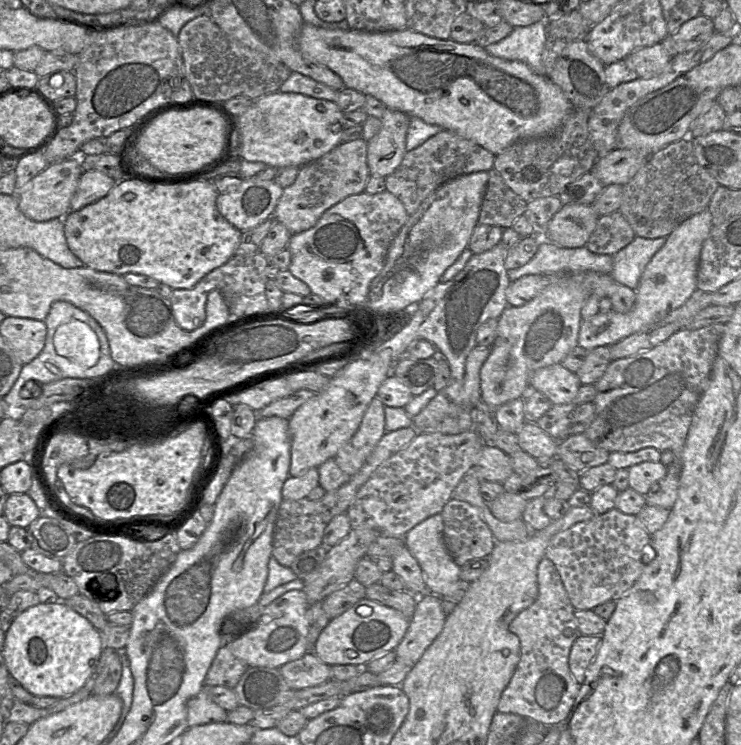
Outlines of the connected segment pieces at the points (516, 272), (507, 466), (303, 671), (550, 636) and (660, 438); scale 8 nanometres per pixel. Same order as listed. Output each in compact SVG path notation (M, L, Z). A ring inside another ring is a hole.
M542 243L531 260L517 269L508 270L510 282L528 275L568 274L594 271L610 274L613 256L596 254L585 246L563 248L553 243Z
M483 445L480 457L471 472L481 480L502 484L514 470L509 455L495 446Z
M312 651L278 669L293 690L318 686L332 679L331 667L320 661Z
M544 557L537 568L538 596L535 602L520 612L510 623L509 631L520 639L521 657L517 668L497 706L499 713L513 713L529 722L547 727L560 726L568 718L581 685L572 677L569 669L569 654L574 641L581 635L573 607L558 570L551 560Z
M722 324L696 330L682 329L652 349L611 361L602 377L593 384L597 390L593 401L595 414L584 435L596 447L610 453L635 452L652 447L660 452L669 450L678 454L686 442L697 403L709 384L723 331Z

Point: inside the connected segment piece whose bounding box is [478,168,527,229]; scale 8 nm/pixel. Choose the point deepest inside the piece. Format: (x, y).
(500, 206)

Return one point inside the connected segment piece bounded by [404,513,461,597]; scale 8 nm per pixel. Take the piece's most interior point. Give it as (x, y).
(425, 541)

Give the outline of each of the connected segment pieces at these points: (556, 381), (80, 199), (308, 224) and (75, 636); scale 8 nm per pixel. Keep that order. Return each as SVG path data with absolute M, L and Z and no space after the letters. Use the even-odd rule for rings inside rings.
M553 364L536 370L530 385L553 404L569 404L574 402L581 382L576 373L561 364Z
M83 171L76 192L71 200L69 212L80 210L103 198L115 184L116 180L101 171Z
M362 138L342 142L322 157L299 168L294 183L283 189L272 217L282 223L291 235L309 230L326 210L348 196L364 192L369 177L367 142Z
M39 603L13 619L2 656L10 675L33 696L64 698L80 690L96 671L104 648L101 633L63 604Z

